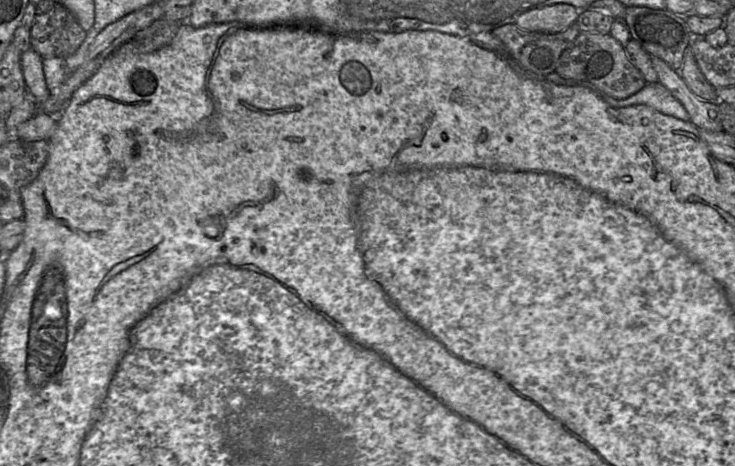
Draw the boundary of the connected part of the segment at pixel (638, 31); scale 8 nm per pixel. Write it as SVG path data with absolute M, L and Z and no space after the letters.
M630 6L626 7L624 23L630 31L631 38L639 42L647 53L662 59L672 69L679 72L686 48L693 38L684 16L677 15L668 9Z

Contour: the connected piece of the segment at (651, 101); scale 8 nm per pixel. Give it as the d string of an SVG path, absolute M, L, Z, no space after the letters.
M556 72L546 75L546 79L557 85L589 88L613 107L646 105L662 114L672 116L683 121L690 121L689 114L684 106L660 82L647 83L637 93L619 100L601 92L588 82L565 79Z

